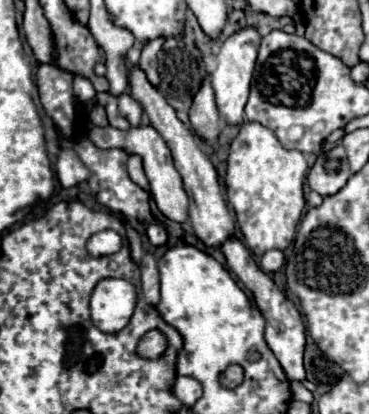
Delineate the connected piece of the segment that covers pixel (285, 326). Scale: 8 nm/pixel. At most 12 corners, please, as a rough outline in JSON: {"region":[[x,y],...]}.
{"region":[[234,236],[222,252],[266,318],[266,342],[304,380],[306,328],[296,306]]}

